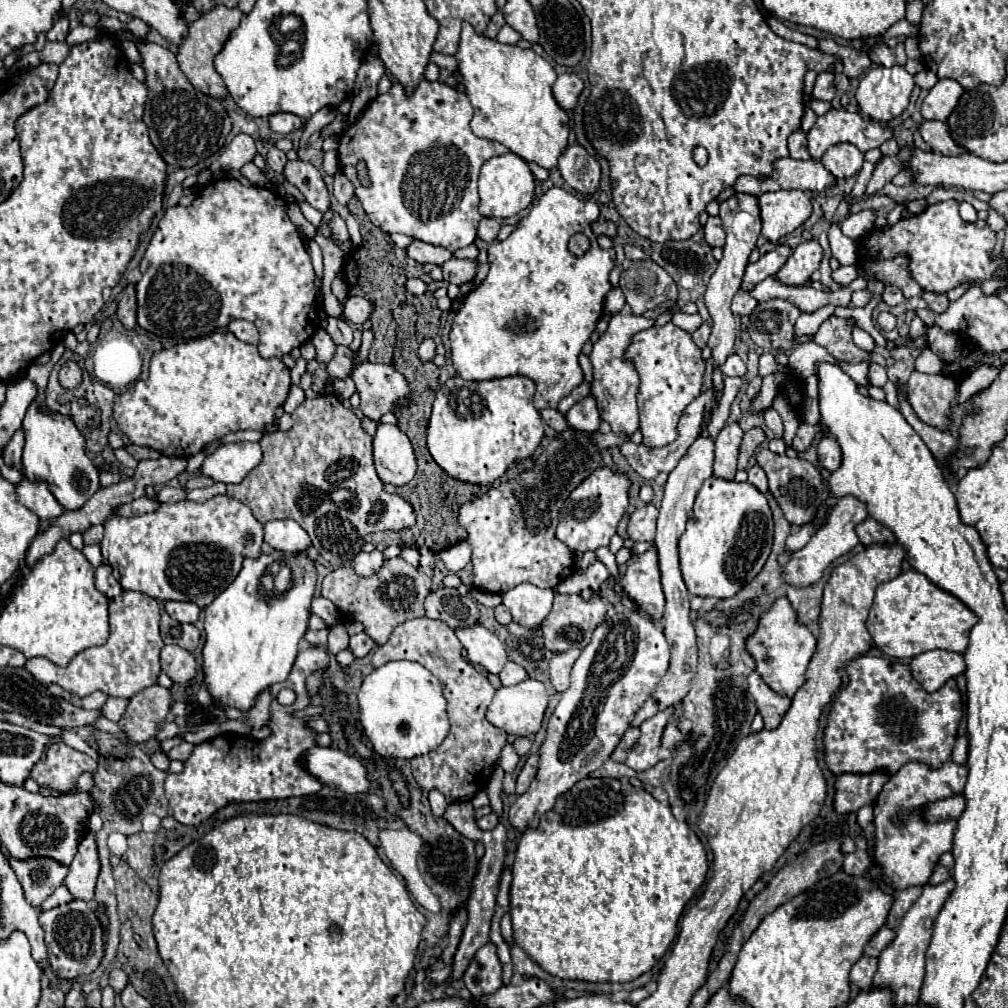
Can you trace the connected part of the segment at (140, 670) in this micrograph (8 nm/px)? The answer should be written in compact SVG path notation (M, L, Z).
M126 590L120 598L110 602L110 638L106 644L88 648L72 658L64 668L52 664L46 658L30 658L26 670L44 686L58 684L66 692L76 696L88 696L90 692L106 692L108 696L132 698L140 690L154 686L160 676L160 650L164 646L160 632L160 608L158 602L142 592Z

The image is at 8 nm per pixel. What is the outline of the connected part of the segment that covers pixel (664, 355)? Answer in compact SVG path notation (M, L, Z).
M668 322L662 328L648 328L634 336L626 358L634 362L640 376L638 390L638 410L640 410L640 430L644 434L644 444L666 446L678 436L678 418L684 408L700 396L704 360L700 348L694 344L692 336L682 328Z

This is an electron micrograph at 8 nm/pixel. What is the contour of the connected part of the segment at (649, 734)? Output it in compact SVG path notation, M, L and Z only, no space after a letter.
M674 706L654 714L650 720L644 720L640 730L640 738L636 742L636 746L630 750L628 754L628 760L626 764L636 770L636 772L644 772L652 766L656 766L658 762L658 750L660 750L660 738L662 738L662 732L664 732L664 726L668 724L670 716L674 712Z

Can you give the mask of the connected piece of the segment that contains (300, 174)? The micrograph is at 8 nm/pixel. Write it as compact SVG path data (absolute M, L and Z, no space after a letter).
M290 160L284 168L284 176L290 184L294 184L302 192L304 200L310 206L314 206L320 212L330 210L330 194L328 194L328 188L326 188L318 168L314 168L308 162L302 162L302 160L294 160L294 162Z

